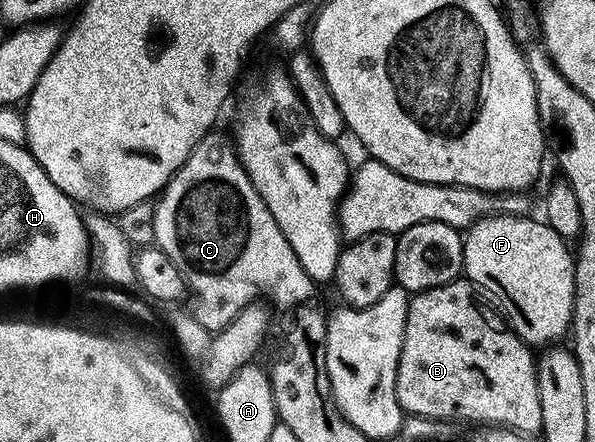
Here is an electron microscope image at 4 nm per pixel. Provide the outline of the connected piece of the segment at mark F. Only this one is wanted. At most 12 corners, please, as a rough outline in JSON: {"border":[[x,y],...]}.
{"border":[[543,219],[463,233],[462,272],[529,346],[569,335],[574,252]]}

